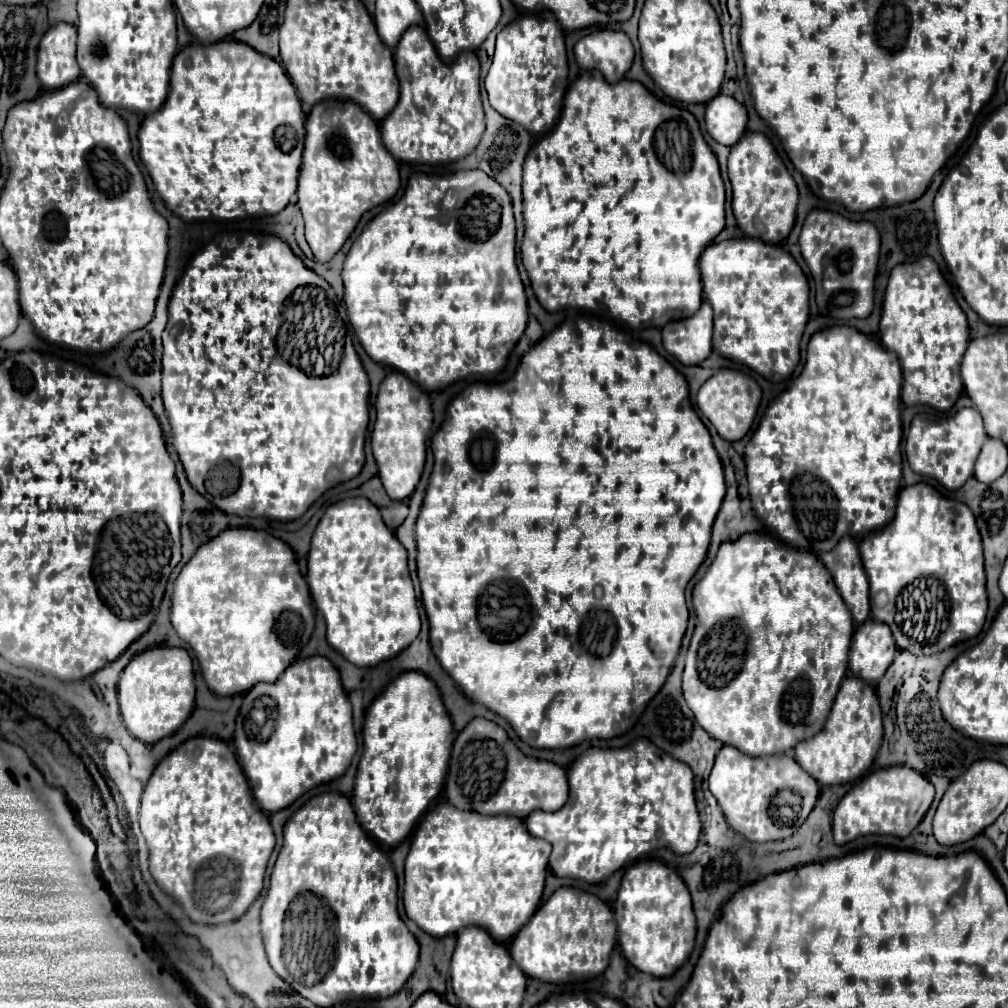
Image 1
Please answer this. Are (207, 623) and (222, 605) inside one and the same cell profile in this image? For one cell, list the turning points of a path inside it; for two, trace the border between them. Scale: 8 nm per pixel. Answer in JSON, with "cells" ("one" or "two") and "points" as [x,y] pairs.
{"cells":"one","points":[[206,622]]}

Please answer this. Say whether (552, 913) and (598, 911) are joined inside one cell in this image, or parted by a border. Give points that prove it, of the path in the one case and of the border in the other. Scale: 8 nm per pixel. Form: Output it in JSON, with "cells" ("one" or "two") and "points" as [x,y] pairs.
{"cells":"one","points":[[565,894],[591,900]]}

